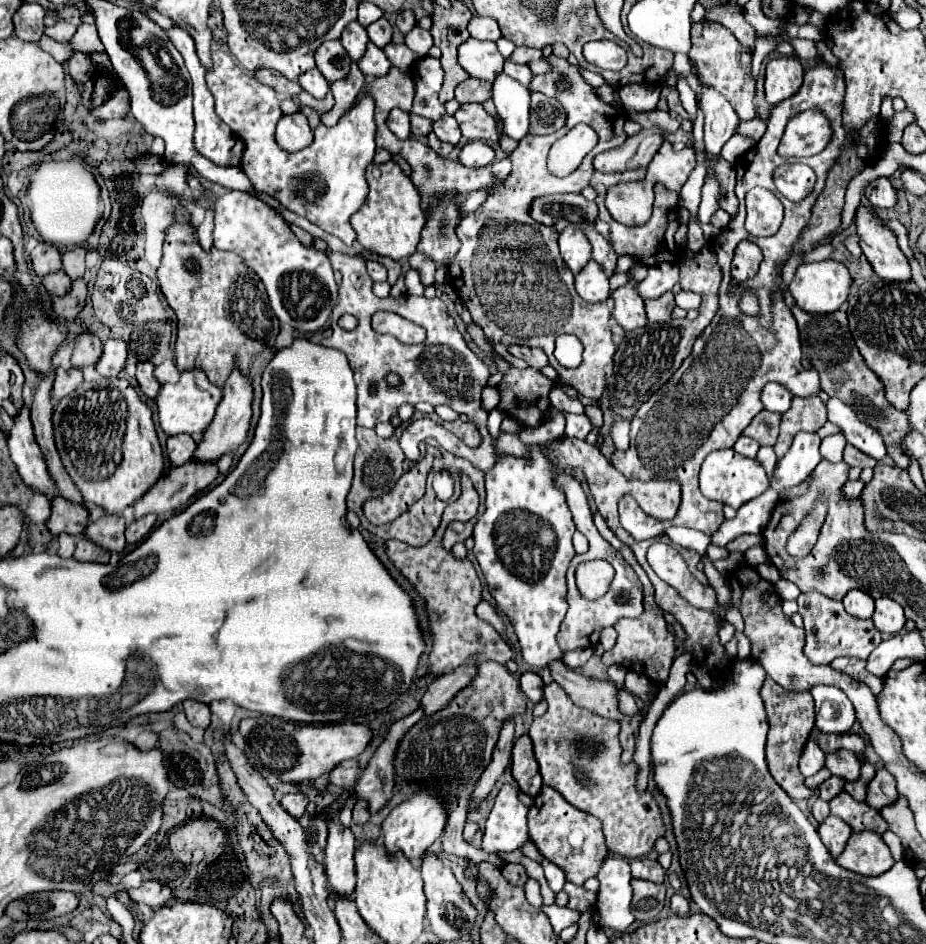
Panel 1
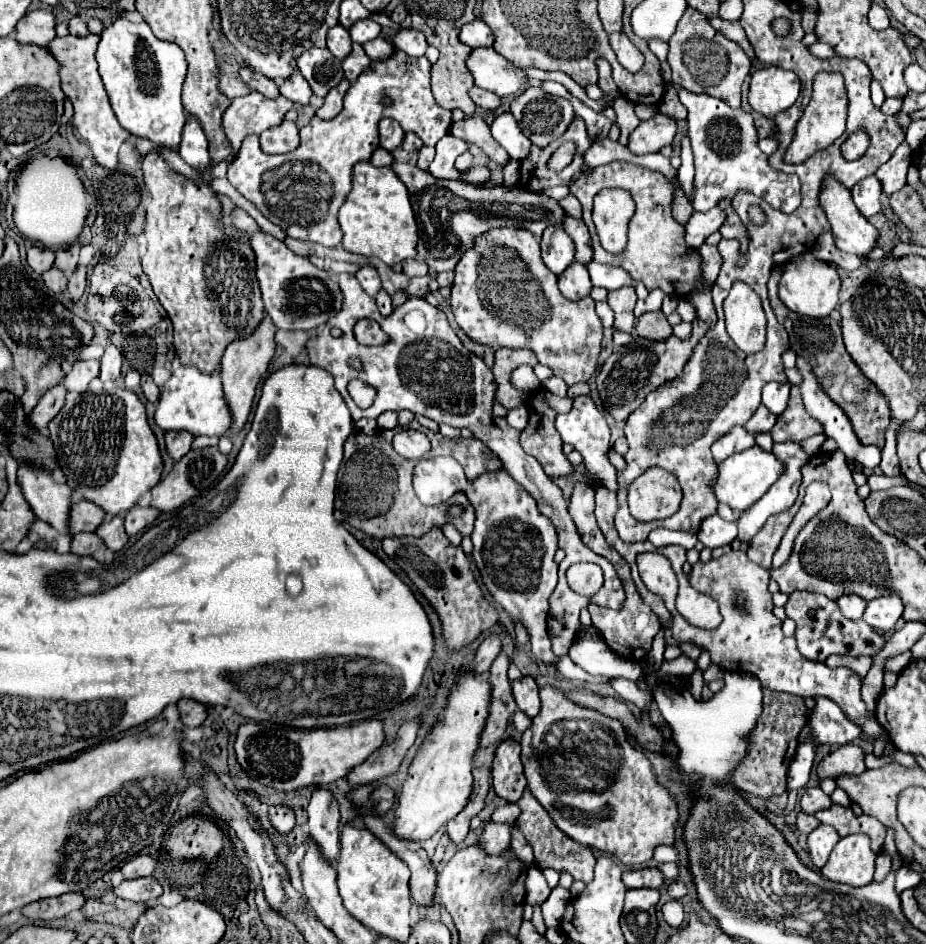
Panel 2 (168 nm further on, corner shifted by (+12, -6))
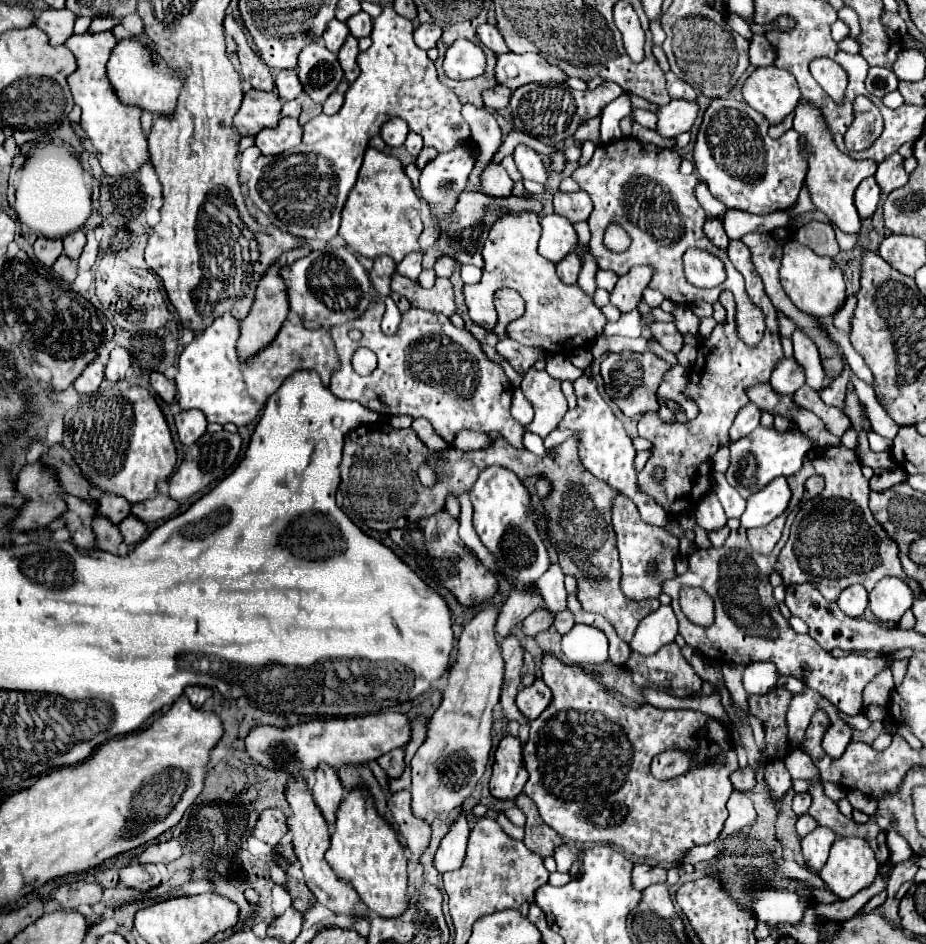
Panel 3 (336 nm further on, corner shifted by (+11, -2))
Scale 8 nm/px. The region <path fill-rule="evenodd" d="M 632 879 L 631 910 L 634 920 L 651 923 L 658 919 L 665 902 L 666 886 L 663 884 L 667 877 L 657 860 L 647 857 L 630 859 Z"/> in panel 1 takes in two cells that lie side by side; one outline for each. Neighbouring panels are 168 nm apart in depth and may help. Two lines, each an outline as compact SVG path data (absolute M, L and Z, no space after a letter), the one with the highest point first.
M640 857L630 859L629 861L632 878L661 884L667 877L666 870L663 869L657 860L649 860L647 857Z
M631 879L632 901L631 910L634 920L651 923L658 919L665 902L666 886L648 880Z

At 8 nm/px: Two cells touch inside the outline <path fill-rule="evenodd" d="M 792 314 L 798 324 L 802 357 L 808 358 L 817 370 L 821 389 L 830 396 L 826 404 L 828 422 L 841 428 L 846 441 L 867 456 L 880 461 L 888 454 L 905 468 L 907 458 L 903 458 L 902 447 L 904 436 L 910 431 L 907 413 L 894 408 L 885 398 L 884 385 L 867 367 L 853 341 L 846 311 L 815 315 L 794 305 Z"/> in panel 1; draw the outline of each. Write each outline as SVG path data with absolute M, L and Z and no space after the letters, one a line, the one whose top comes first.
M794 305L792 314L798 324L802 357L808 358L812 368L817 370L823 392L830 398L845 402L859 419L879 432L886 446L886 454L905 468L907 458L903 458L902 447L904 436L910 431L907 413L894 408L885 398L884 385L867 367L853 341L846 311L839 309L833 313L815 315Z
M830 398L826 404L828 422L841 428L842 435L849 444L861 452L880 461L886 456L883 437L874 428L859 419L853 408L838 398Z

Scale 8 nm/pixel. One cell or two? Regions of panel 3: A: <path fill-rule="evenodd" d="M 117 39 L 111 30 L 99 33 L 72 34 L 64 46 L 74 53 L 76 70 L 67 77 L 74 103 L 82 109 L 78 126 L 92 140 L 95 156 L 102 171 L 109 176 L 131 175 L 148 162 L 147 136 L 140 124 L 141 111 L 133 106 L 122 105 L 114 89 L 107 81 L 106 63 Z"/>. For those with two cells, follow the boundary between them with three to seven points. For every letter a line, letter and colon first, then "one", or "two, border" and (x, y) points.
A: one

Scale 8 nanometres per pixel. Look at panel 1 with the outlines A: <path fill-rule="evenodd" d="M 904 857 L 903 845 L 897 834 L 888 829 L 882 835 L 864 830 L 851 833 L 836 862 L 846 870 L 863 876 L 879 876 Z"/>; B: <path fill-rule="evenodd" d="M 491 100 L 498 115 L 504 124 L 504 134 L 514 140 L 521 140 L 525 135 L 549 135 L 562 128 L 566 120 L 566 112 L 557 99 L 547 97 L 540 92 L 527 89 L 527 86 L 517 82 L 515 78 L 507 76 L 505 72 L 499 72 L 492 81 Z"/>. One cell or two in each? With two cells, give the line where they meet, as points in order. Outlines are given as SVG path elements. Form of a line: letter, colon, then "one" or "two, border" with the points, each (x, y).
A: two, border (881, 835), (889, 849), (890, 855), (896, 861)
B: two, border (531, 92), (529, 94), (528, 133)

